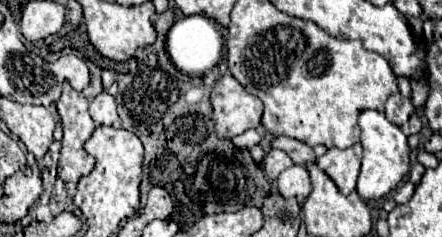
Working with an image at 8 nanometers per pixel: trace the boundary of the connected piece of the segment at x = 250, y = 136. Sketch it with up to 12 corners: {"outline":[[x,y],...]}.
{"outline":[[246,130],[232,138],[238,148],[252,148],[260,142],[256,130]]}

